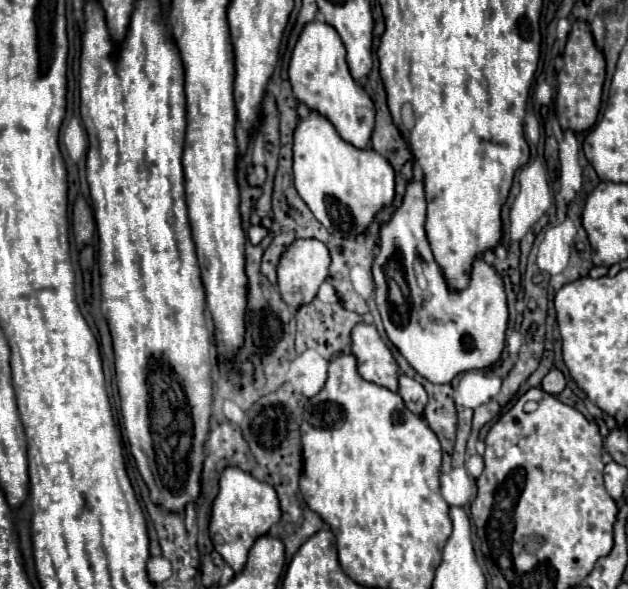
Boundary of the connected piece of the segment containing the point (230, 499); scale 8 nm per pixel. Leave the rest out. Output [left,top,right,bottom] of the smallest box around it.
[210,467,282,571]

